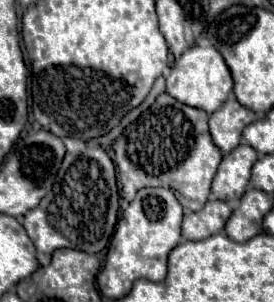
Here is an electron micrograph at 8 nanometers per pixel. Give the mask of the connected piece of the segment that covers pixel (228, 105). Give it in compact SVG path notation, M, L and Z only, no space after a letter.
M229 95L229 99L209 115L211 139L223 151L223 155L227 155L233 147L239 145L241 131L253 121L257 121L257 115L243 107L233 95Z

